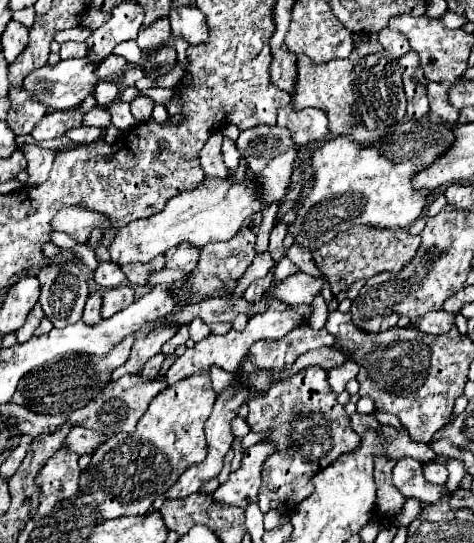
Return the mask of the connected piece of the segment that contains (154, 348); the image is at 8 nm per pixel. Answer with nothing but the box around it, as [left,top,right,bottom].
[112,323,180,381]

